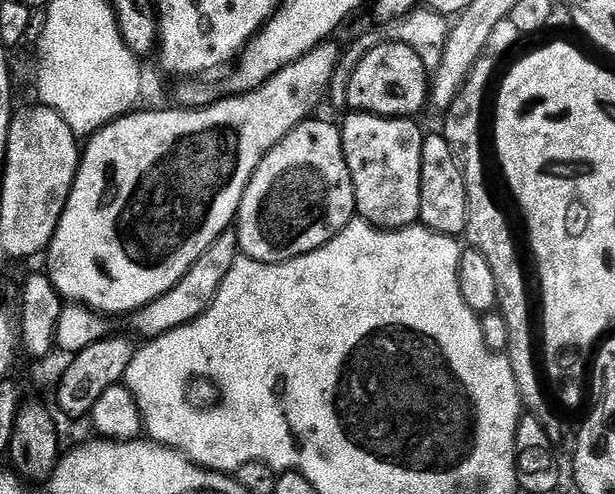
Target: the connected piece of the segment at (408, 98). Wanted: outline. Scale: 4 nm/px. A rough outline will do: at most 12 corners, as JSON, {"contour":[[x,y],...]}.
{"contour":[[385,41],[349,81],[352,112],[415,117],[429,72]]}

